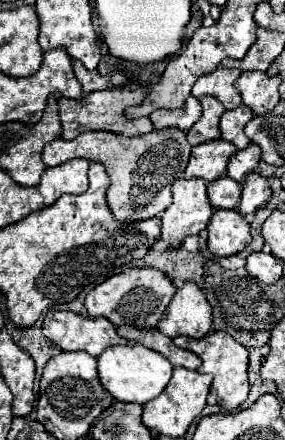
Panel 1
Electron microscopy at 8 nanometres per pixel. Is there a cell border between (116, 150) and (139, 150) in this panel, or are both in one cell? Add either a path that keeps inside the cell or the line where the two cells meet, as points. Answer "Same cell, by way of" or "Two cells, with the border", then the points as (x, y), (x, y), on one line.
Same cell, by way of (127, 155)

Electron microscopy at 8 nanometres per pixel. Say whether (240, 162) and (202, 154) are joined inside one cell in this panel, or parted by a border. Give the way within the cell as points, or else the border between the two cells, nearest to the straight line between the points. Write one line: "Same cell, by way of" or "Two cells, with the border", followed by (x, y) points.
Two cells, with the border (226, 174), (229, 159), (231, 158), (231, 155), (234, 155), (238, 150)

